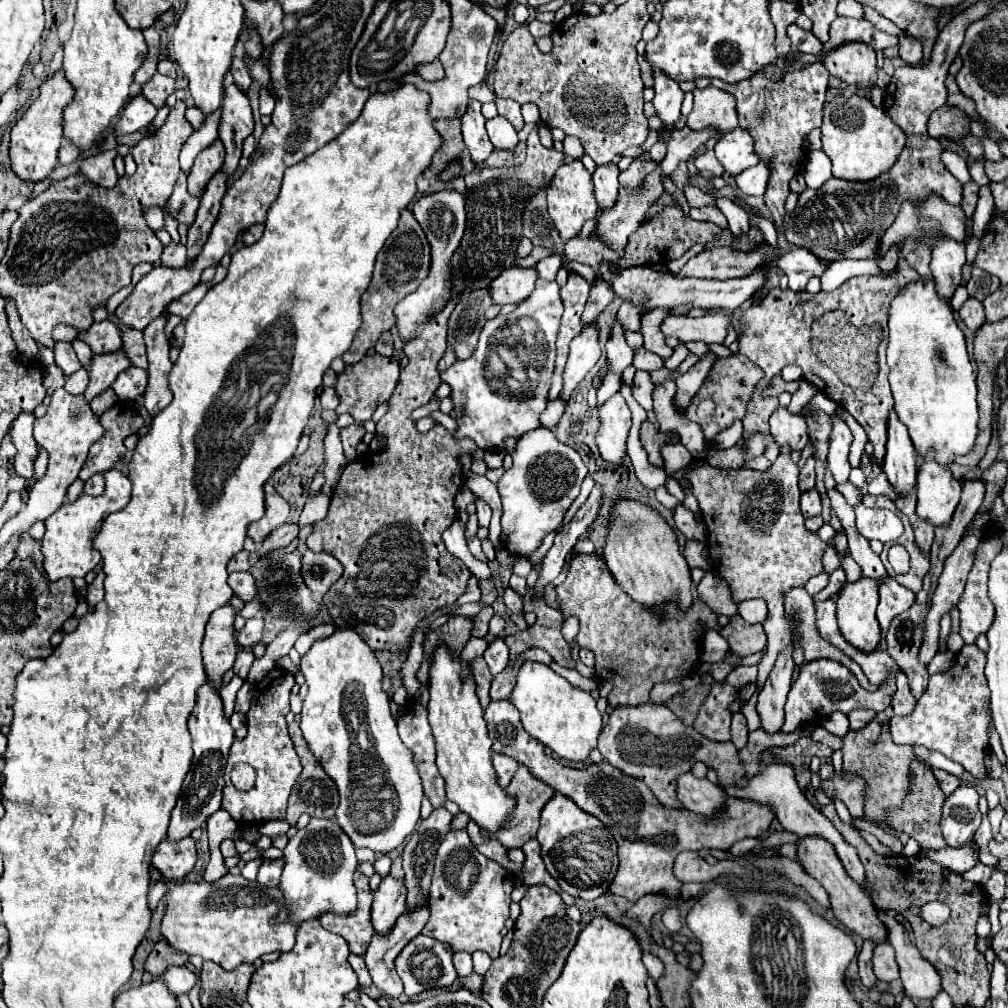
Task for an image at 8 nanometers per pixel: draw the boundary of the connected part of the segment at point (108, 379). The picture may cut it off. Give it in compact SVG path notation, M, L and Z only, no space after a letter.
M113 352L113 354L95 354L91 358L91 368L89 368L89 386L85 390L85 400L91 402L95 396L105 392L115 378L129 368L131 362L123 352Z

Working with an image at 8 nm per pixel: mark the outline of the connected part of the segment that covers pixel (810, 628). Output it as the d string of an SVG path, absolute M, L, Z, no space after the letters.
M793 588L785 594L785 618L789 620L791 626L793 644L803 650L805 660L817 660L817 658L837 660L857 676L863 688L871 692L877 690L877 686L869 684L859 664L855 664L845 652L835 648L831 642L821 638L815 622L815 600L807 594L805 588Z

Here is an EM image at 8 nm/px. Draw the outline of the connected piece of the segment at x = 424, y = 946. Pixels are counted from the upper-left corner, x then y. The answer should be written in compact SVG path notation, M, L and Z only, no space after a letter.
M415 936L415 940L411 940L403 952L397 956L395 960L395 968L399 978L405 984L405 994L409 998L415 998L417 994L431 990L431 988L443 988L443 986L451 986L457 980L457 970L453 966L453 950L449 944L443 944L435 938L429 936Z

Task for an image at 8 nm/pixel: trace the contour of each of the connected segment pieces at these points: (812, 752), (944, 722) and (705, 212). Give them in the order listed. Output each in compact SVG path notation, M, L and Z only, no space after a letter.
M801 736L795 744L791 746L773 746L773 748L765 748L761 752L761 762L759 762L759 770L767 768L767 764L773 762L781 762L781 764L791 764L795 768L795 780L801 788L807 788L811 782L811 772L809 772L809 762L813 756L817 758L829 758L831 756L831 748L823 746L819 742L809 740L807 736Z
M963 646L953 668L929 678L929 686L917 700L915 712L903 718L895 716L891 720L893 742L937 750L949 760L959 762L975 778L987 778L983 756L989 746L989 688L983 668L985 654L977 646Z
M707 206L707 208L691 208L691 210L689 210L689 216L691 216L693 220L709 220L709 222L715 222L717 226L721 226L721 228L727 228L725 216L723 216L715 206Z

